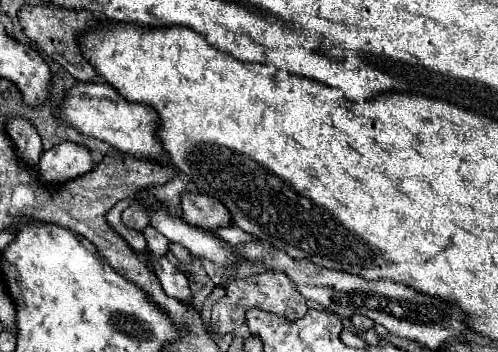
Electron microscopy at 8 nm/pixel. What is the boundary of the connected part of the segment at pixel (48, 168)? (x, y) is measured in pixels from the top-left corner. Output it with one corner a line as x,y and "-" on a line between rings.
62,142
46,150
38,162
40,180
44,184
58,184
60,180
70,180
82,176
94,168
90,150
82,144

